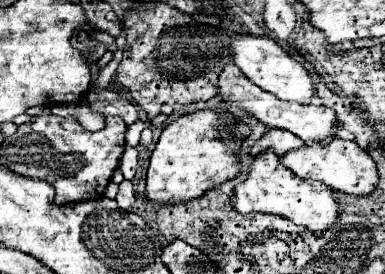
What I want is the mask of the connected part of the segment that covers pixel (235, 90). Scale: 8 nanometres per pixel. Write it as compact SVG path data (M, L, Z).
M228 66L224 68L224 72L220 74L220 86L218 86L218 94L224 98L226 104L238 104L240 108L248 110L250 114L254 114L260 122L268 124L270 128L282 128L288 130L292 134L296 134L298 138L302 138L304 142L320 142L322 146L326 146L334 136L336 136L336 128L340 126L340 122L336 120L336 112L332 108L326 106L302 106L302 104L292 104L292 102L284 102L278 100L276 96L260 90L256 84L252 84L238 66Z

